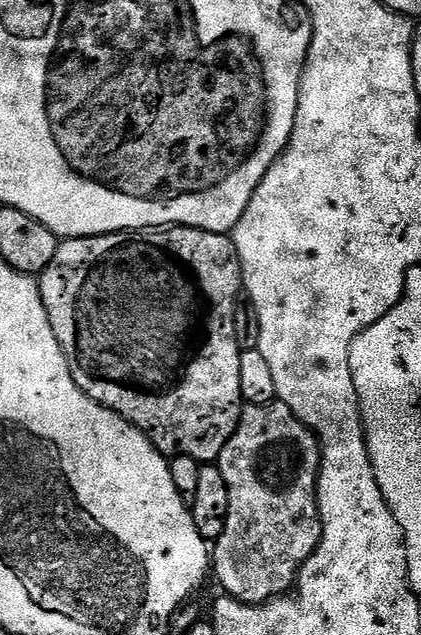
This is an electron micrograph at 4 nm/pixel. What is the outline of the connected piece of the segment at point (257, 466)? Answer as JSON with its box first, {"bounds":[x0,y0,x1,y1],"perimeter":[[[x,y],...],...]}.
{"bounds":[210,402,320,604],"perimeter":[[[279,402],[270,404],[250,404],[241,411],[240,420],[236,424],[234,434],[226,442],[220,455],[218,466],[222,470],[222,478],[226,478],[226,490],[229,494],[229,510],[226,514],[226,526],[222,534],[210,548],[210,572],[216,575],[220,588],[225,597],[238,600],[242,604],[264,604],[268,600],[275,600],[277,596],[293,591],[296,575],[300,567],[310,558],[320,541],[320,511],[316,505],[316,483],[320,477],[320,442],[314,433],[306,427],[290,410],[290,406]]]}

